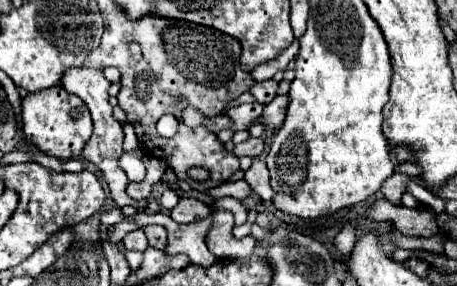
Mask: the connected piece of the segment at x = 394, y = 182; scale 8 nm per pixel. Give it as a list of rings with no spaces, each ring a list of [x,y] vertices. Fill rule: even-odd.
[[[392,174],[388,182],[382,184],[382,194],[386,196],[386,200],[390,200],[392,204],[400,204],[400,196],[406,192],[406,180],[408,176],[404,174]]]

